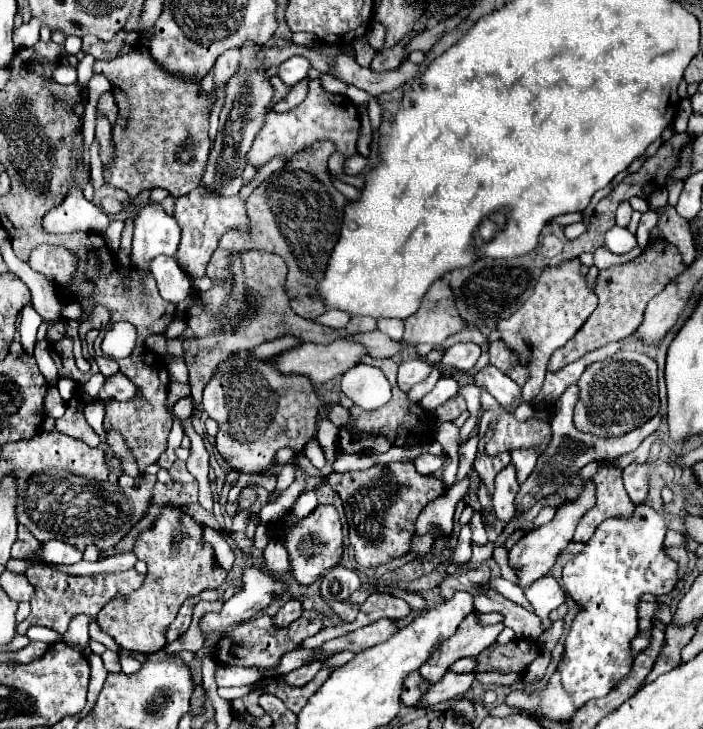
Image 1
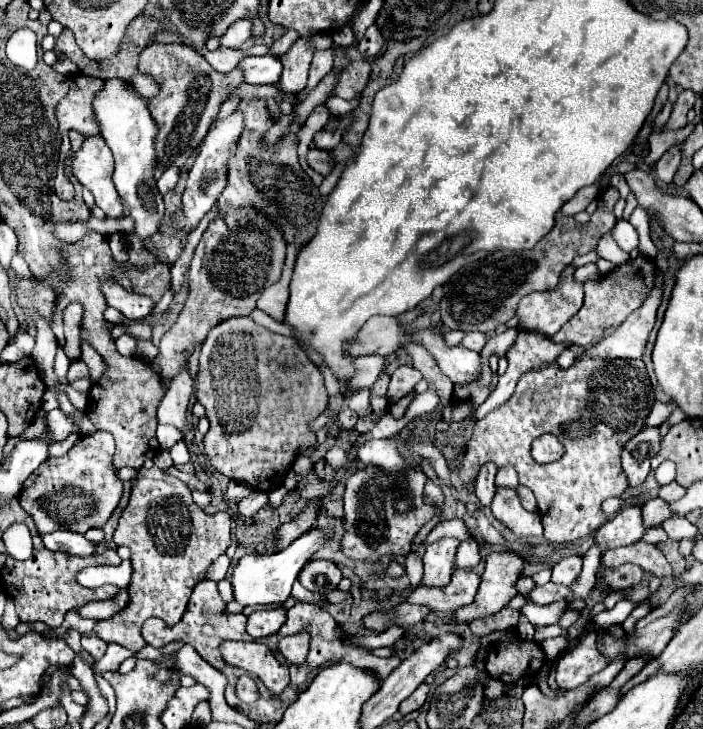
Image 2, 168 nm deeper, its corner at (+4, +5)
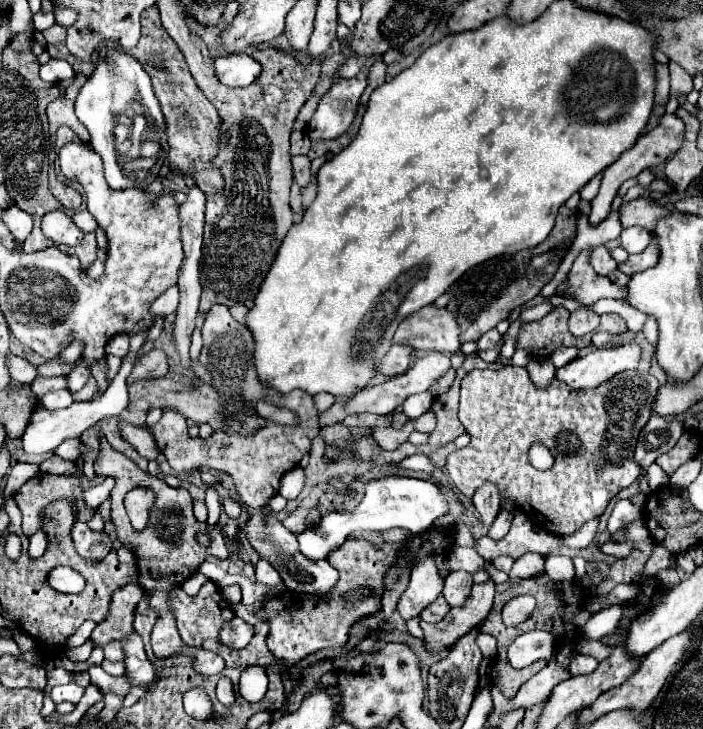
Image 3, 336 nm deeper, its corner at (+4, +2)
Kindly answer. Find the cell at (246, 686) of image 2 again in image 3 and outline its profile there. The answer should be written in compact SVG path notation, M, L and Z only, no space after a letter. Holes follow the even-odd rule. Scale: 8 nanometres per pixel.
M222 677L218 681L218 687L216 687L216 697L220 703L224 703L226 707L232 707L236 703L236 693L234 693L234 685L228 677Z

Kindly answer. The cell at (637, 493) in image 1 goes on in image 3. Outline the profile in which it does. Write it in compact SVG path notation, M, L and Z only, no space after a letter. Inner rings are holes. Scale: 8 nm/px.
M652 415L642 433L638 435L634 461L646 471L662 453L678 441L684 425L678 417L658 417Z

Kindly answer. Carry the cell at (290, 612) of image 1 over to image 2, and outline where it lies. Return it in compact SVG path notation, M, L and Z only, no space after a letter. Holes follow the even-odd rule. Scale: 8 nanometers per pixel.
M282 608L252 612L246 622L246 632L254 640L258 640L262 636L270 636L270 634L278 632L278 628L284 624L284 614L286 614L286 610L282 610Z

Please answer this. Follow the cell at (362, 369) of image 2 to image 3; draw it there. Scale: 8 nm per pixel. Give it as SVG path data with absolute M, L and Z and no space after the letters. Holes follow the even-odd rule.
M392 345L390 351L386 353L386 357L380 361L378 365L378 373L386 375L386 377L394 377L400 375L408 369L410 365L410 347L402 347L402 345Z

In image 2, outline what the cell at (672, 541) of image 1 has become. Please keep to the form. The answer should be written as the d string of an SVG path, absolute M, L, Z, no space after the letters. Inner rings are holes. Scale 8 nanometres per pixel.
M656 526L656 528L646 530L646 532L644 532L644 536L642 536L642 540L644 540L644 542L648 542L648 544L660 544L660 542L668 540L668 536L666 536L666 532L664 532L664 528L662 528L662 526Z

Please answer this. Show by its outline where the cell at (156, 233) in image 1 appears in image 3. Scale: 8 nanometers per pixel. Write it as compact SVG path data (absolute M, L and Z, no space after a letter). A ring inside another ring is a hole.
M118 49L98 51L96 69L76 97L76 117L88 129L94 151L102 155L106 181L112 189L150 187L164 163L164 151L168 151L166 121L148 73L132 55ZM140 145L154 145L154 157L142 157Z

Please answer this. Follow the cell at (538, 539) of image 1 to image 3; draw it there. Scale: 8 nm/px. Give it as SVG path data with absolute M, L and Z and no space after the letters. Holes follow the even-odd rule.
M488 579L486 583L480 583L480 585L472 585L470 599L462 607L454 607L446 615L446 619L442 619L440 623L434 623L434 625L428 625L422 621L420 627L424 629L424 635L426 635L424 641L426 641L428 651L448 649L458 637L466 635L476 625L480 625L492 609L494 593L496 591L494 591L492 579Z

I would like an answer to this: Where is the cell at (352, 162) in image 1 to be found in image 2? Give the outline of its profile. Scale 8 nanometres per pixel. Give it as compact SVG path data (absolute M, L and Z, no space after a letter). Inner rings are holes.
M314 148L314 150L308 152L306 158L308 158L308 166L310 166L314 172L322 174L322 176L328 176L328 172L332 170L332 168L328 166L328 152L324 152L324 150Z

